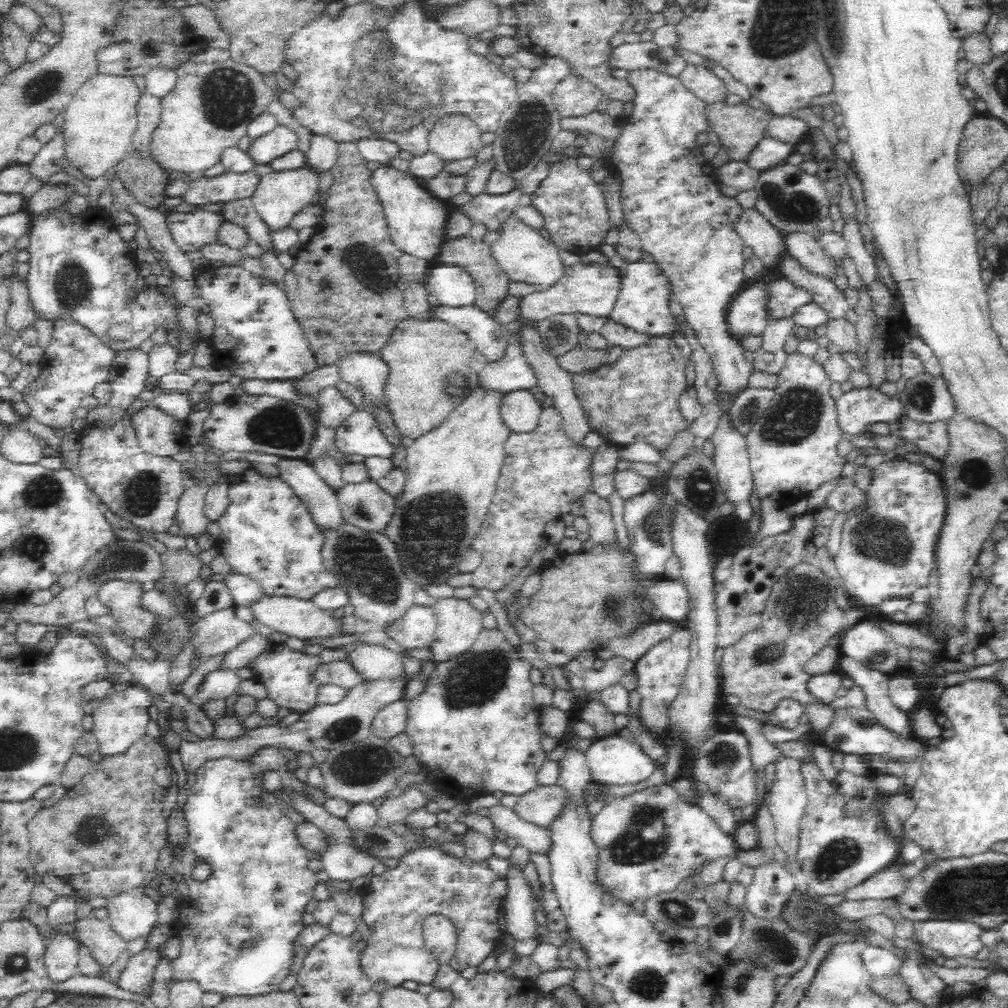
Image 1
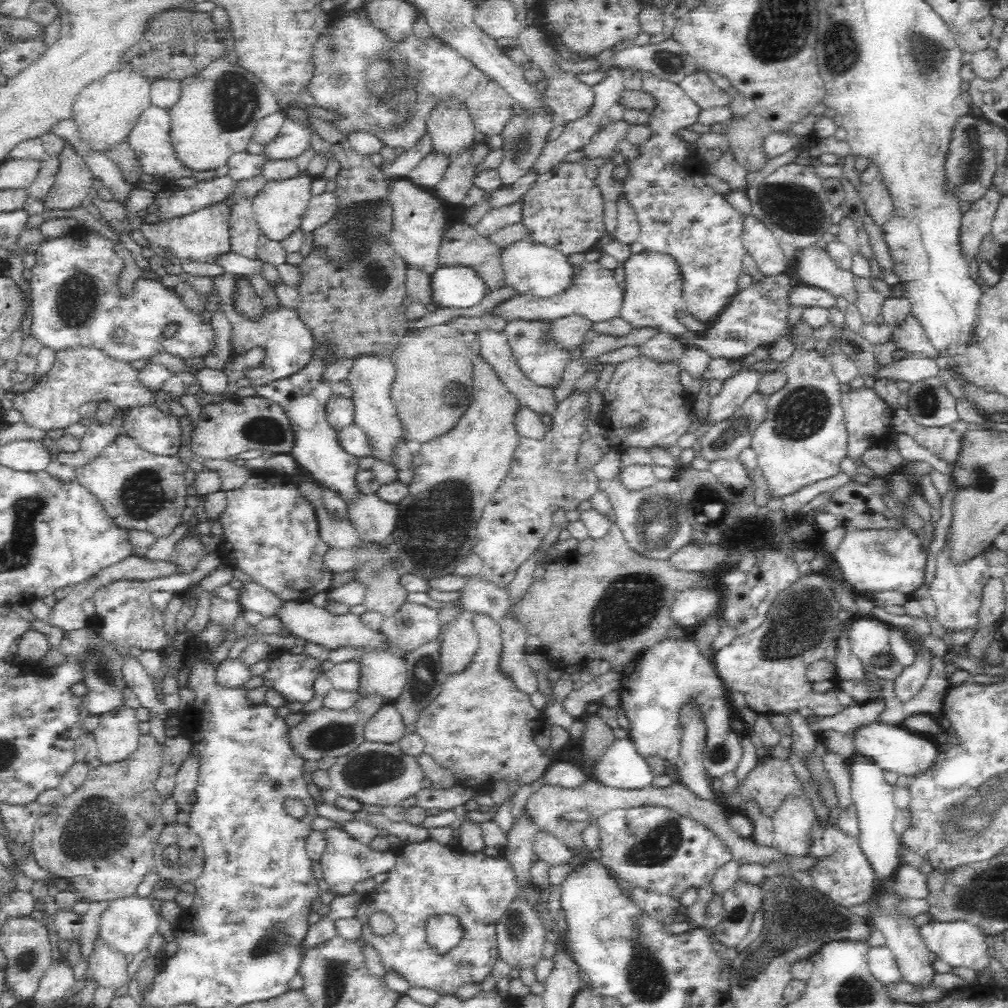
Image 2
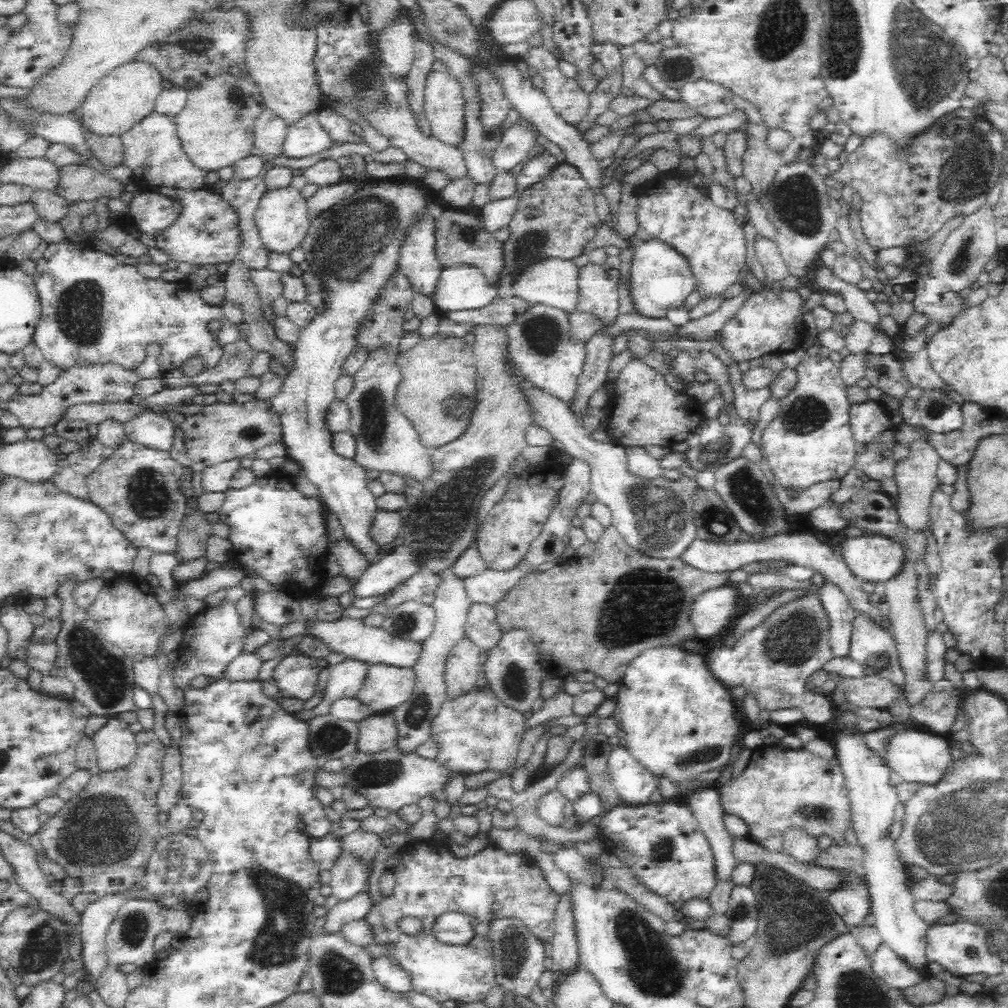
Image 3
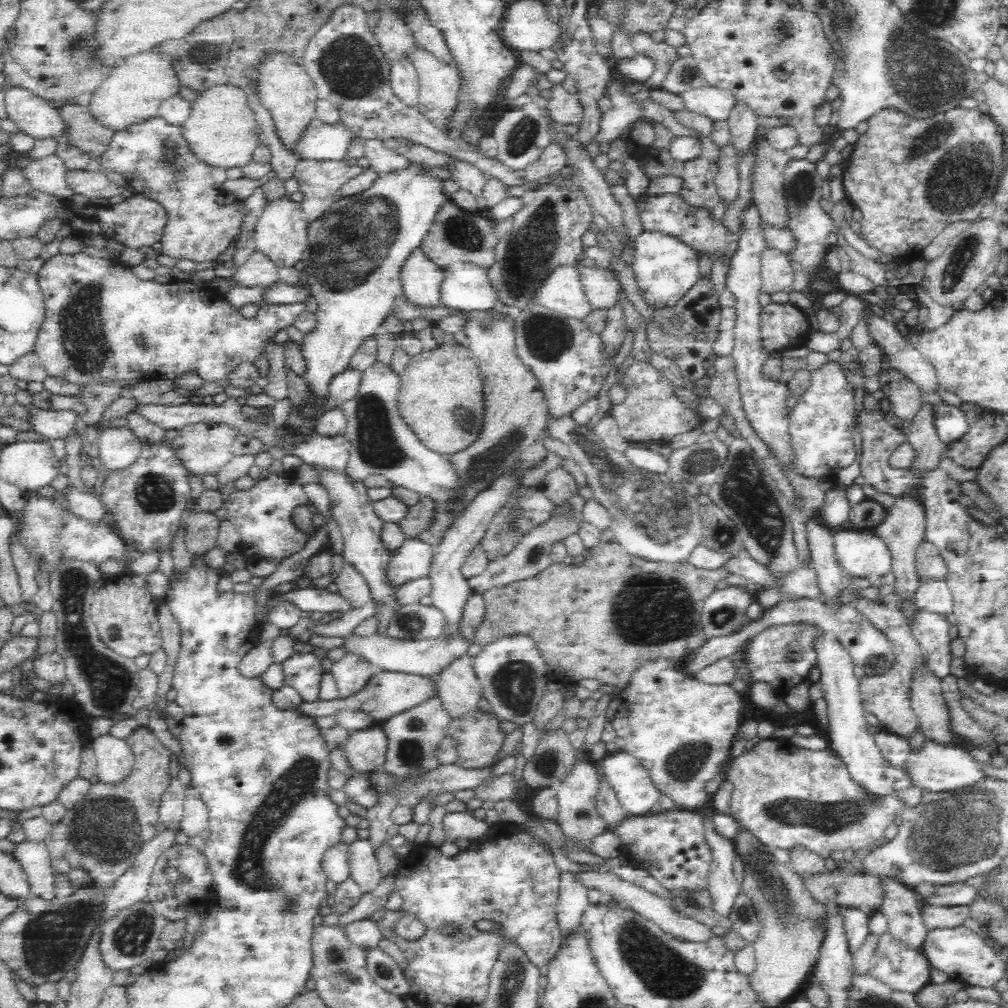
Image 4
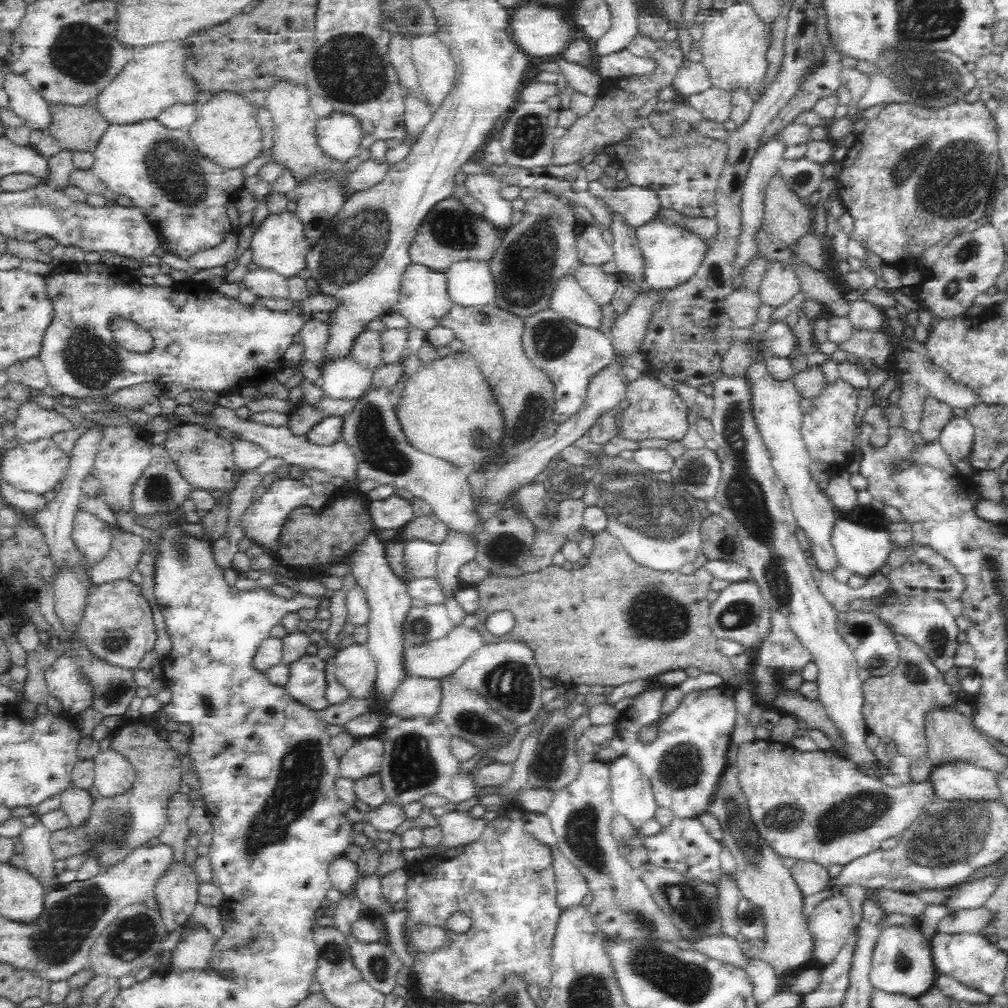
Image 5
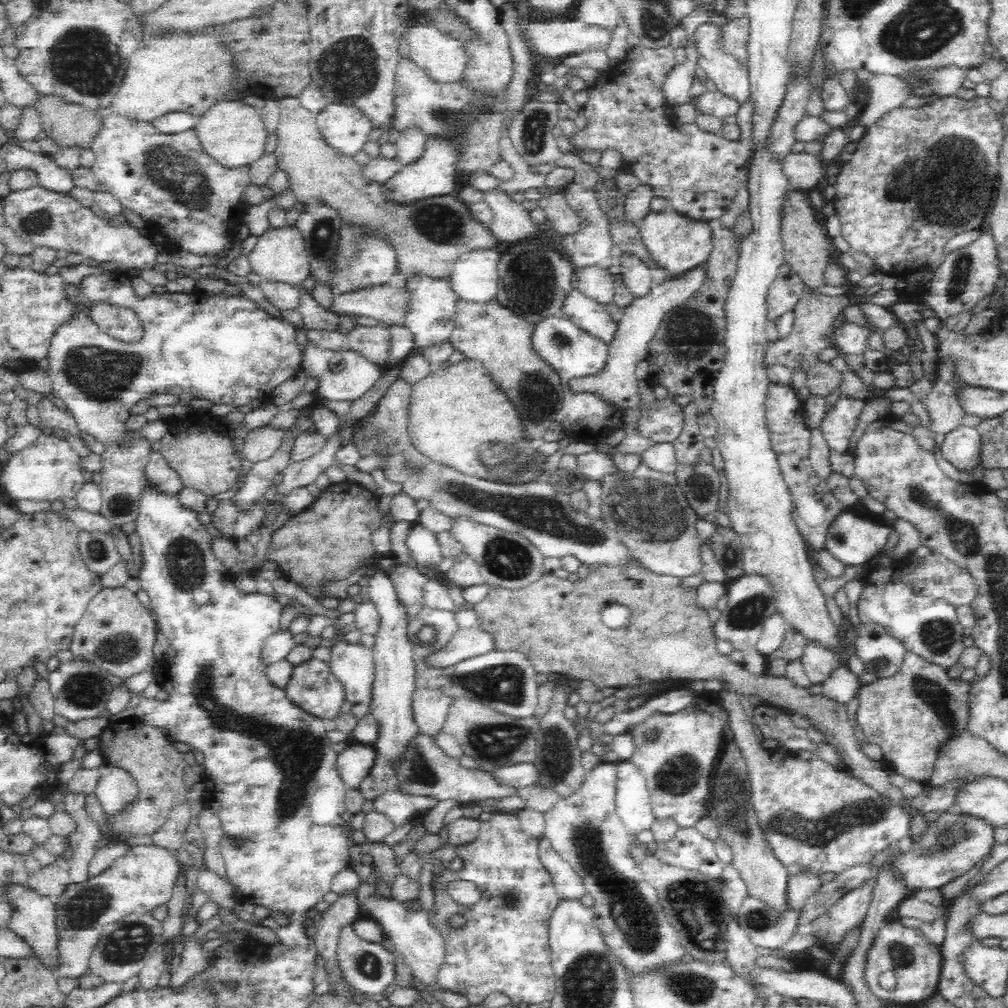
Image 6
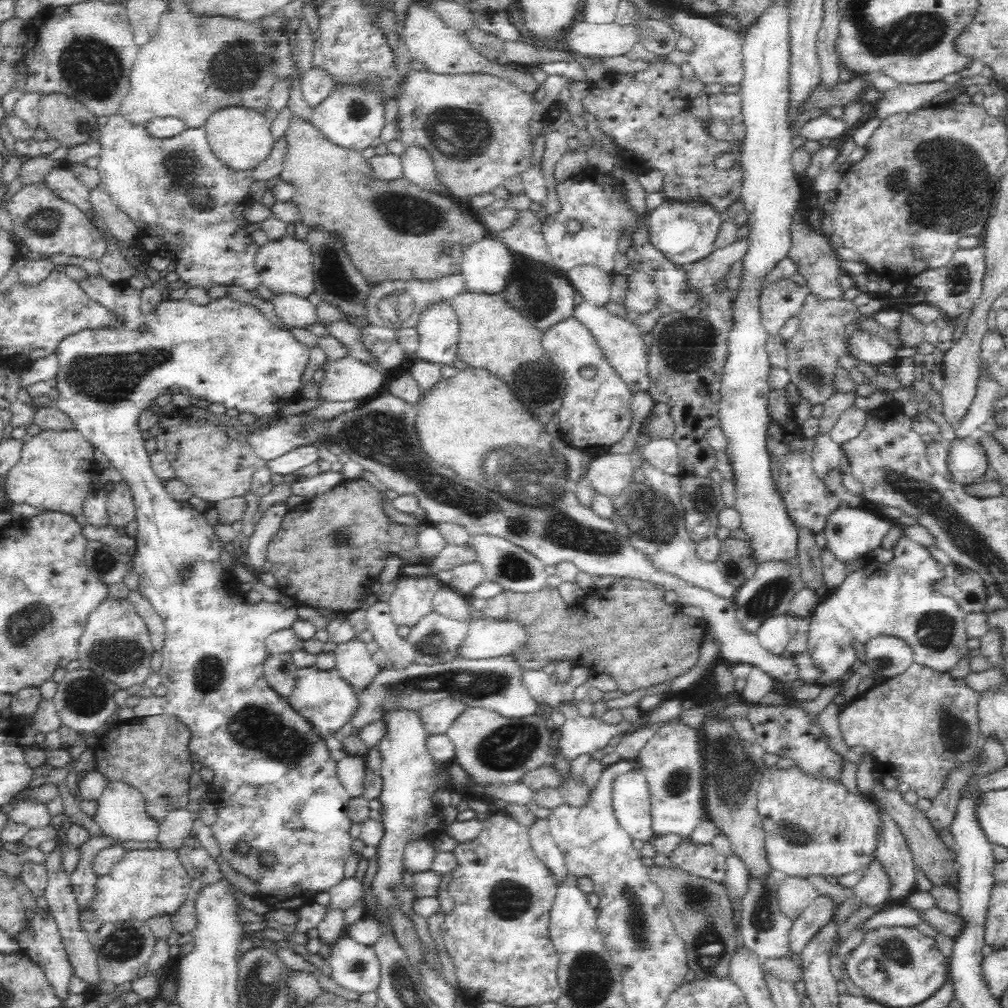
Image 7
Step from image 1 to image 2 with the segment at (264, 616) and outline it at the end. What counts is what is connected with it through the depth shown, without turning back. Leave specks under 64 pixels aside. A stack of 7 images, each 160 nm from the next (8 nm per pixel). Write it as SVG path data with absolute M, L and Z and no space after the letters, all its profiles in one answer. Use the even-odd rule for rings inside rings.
M300 599L284 601L273 614L273 618L278 619L278 623L282 625L283 630L288 630L295 637L304 638L307 642L320 644L330 650L341 648L344 646L352 646L353 648L384 649L386 642L380 631L374 631L366 628L360 618L354 613L347 613L334 616L326 608L314 606L310 601Z

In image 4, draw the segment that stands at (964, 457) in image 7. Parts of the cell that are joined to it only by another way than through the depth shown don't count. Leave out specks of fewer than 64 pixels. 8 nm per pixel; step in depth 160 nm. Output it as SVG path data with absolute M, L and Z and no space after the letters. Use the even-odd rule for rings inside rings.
M944 402L933 406L934 427L944 446L960 438L969 429L968 419L958 407Z

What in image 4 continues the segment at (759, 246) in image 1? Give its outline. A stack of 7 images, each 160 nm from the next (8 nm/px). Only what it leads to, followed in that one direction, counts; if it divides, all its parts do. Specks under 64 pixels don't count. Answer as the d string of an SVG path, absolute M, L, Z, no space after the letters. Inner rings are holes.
M764 247L760 255L761 291L773 294L779 291L790 291L793 286L793 272L789 265L787 253Z

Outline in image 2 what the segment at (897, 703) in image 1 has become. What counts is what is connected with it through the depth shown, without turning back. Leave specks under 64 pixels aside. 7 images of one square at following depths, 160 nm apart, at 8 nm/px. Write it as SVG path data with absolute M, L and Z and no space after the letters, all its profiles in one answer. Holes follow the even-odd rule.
M922 646L917 650L916 660L894 678L894 696L900 702L908 702L916 696L924 686L930 672L932 654Z

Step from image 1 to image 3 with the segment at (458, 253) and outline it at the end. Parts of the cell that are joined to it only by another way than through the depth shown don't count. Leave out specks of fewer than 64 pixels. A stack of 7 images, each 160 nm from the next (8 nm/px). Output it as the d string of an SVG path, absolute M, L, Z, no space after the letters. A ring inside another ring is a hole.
M444 210L436 218L434 229L437 234L436 256L440 264L451 267L461 262L478 267L490 284L499 285L505 266L503 243L496 241L492 233L485 231L479 217L456 210Z

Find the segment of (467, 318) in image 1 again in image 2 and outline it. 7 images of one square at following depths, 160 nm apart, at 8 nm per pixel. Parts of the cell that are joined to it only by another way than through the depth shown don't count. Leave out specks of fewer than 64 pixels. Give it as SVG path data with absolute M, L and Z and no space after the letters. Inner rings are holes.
M478 330L481 353L479 358L492 366L498 379L523 406L532 408L539 415L554 414L558 403L554 403L554 388L534 385L518 369L504 331Z

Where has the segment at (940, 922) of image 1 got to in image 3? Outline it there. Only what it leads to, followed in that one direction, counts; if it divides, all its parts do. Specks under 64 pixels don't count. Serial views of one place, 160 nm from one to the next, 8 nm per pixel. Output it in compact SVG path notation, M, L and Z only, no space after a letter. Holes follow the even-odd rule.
M958 920L946 924L930 924L927 930L926 957L936 962L948 973L962 977L974 974L1001 976L1004 963L994 954L989 942L989 932L973 922Z

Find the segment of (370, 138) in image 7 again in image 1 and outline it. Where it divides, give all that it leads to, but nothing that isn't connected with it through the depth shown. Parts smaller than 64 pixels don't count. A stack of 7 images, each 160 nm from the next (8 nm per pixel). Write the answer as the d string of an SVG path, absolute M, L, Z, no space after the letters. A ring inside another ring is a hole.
M278 125L260 138L254 138L247 153L256 165L268 164L274 158L296 149L298 144L296 132L284 125Z

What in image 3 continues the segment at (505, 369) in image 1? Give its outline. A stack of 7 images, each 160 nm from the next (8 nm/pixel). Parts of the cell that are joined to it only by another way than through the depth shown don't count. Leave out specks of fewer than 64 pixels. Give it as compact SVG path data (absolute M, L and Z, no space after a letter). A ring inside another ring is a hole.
M531 304L530 310L526 310L505 327L506 332L506 349L508 357L513 360L516 367L528 378L537 388L556 395L564 403L570 406L574 400L574 392L578 378L582 372L586 356L586 344L576 341L570 341L569 322L567 312L544 304Z

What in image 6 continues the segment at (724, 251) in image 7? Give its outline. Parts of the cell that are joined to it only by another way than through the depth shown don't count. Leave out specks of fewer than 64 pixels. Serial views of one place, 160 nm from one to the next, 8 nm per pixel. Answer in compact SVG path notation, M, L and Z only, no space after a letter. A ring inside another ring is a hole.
M700 264L682 276L651 285L650 290L644 296L636 297L628 306L624 307L624 314L617 321L614 338L610 344L607 344L609 354L606 366L594 376L574 378L569 382L570 389L578 393L590 393L598 396L605 404L620 410L639 408L636 368L642 360L647 358L650 342L654 339L664 315L680 305L682 301L690 298L699 284L702 284L704 277L703 266Z

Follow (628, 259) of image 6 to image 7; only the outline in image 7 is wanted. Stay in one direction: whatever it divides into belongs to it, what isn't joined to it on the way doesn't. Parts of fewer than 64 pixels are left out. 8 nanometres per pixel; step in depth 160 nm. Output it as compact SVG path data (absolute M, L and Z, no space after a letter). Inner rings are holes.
M635 270L627 277L627 294L624 306L630 315L648 313L656 305L657 290L652 277L641 270Z

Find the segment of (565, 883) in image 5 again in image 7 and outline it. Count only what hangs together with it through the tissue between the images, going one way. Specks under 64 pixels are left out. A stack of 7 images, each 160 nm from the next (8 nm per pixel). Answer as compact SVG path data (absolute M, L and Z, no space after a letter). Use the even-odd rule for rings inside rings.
M538 820L528 830L531 848L535 852L537 860L550 870L558 886L562 885L569 878L569 871L565 866L562 852L558 849L554 839L551 838L547 820Z

